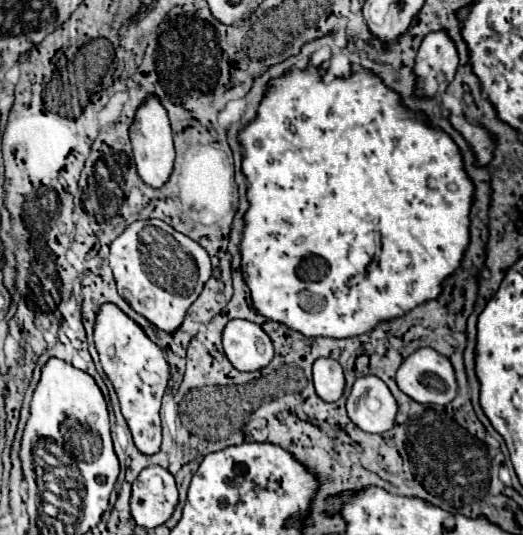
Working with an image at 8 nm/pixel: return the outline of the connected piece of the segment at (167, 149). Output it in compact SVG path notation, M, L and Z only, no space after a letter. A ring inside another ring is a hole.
M147 96L141 106L135 112L135 120L129 126L129 138L133 144L133 154L135 154L135 164L137 172L143 178L147 186L161 188L171 172L173 172L173 160L175 160L175 148L173 148L173 136L171 136L171 126L167 112L163 104L157 100L157 96Z

